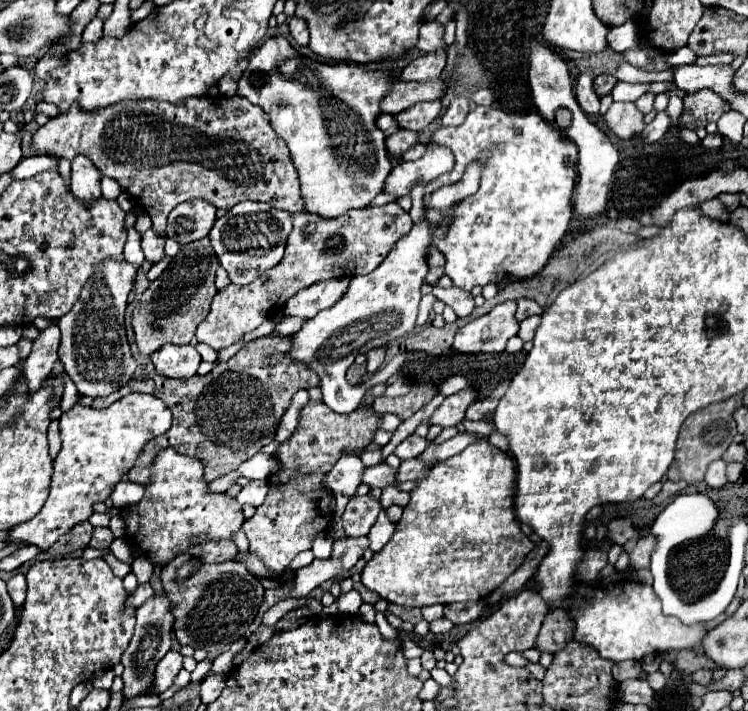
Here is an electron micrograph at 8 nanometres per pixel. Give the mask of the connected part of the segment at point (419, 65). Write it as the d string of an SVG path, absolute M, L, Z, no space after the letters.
M436 52L436 54L426 54L416 60L412 60L408 66L402 68L400 80L402 82L422 82L422 80L436 80L446 64L446 54Z

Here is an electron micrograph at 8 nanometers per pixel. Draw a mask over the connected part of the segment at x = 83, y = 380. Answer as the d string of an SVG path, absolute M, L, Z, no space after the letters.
M114 258L102 260L92 272L90 280L84 284L72 310L56 320L62 332L58 354L80 396L108 396L132 380L136 360L130 354L124 332L124 310L128 294L134 286L134 278L136 266L118 262Z

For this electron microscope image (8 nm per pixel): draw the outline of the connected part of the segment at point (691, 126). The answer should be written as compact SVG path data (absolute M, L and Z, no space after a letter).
M698 90L694 94L682 94L684 110L680 116L680 126L696 132L698 128L706 128L710 122L718 122L722 114L726 114L732 106L720 94L712 90Z

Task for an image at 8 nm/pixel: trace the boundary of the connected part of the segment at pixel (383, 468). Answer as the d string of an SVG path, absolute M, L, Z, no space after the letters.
M384 462L384 464L378 464L378 466L366 468L364 474L362 474L362 484L366 484L368 488L384 488L384 486L394 484L394 476L396 476L396 470L392 470Z

